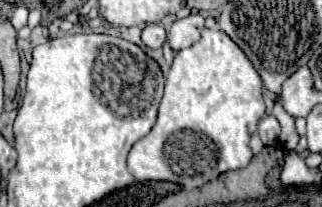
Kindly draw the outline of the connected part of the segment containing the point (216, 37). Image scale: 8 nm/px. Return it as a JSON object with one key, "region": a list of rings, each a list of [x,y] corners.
{"region":[[[203,28],[199,42],[175,54],[175,60],[165,82],[165,94],[159,106],[157,122],[151,128],[151,132],[137,140],[135,146],[131,148],[127,158],[129,172],[139,182],[167,180],[191,190],[211,182],[213,178],[227,170],[245,168],[253,158],[253,152],[249,148],[251,132],[253,128],[257,128],[259,118],[265,114],[265,102],[261,92],[263,92],[261,76],[257,74],[249,58],[243,54],[243,50],[223,30]]]}

